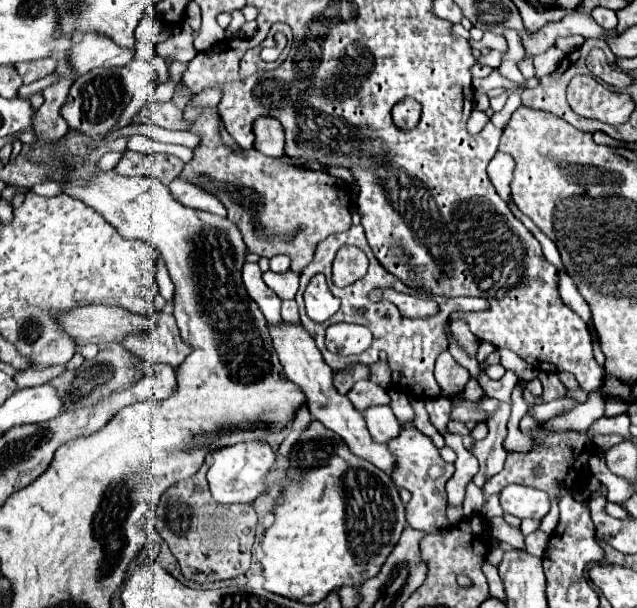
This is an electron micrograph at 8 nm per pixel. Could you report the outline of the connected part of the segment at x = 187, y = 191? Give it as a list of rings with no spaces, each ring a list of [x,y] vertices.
[[[176,178],[170,184],[170,190],[172,190],[172,196],[184,206],[190,206],[196,210],[208,210],[208,212],[218,214],[218,216],[226,216],[222,202],[214,194],[202,190],[200,186],[196,186],[192,182],[186,182],[184,178]]]

